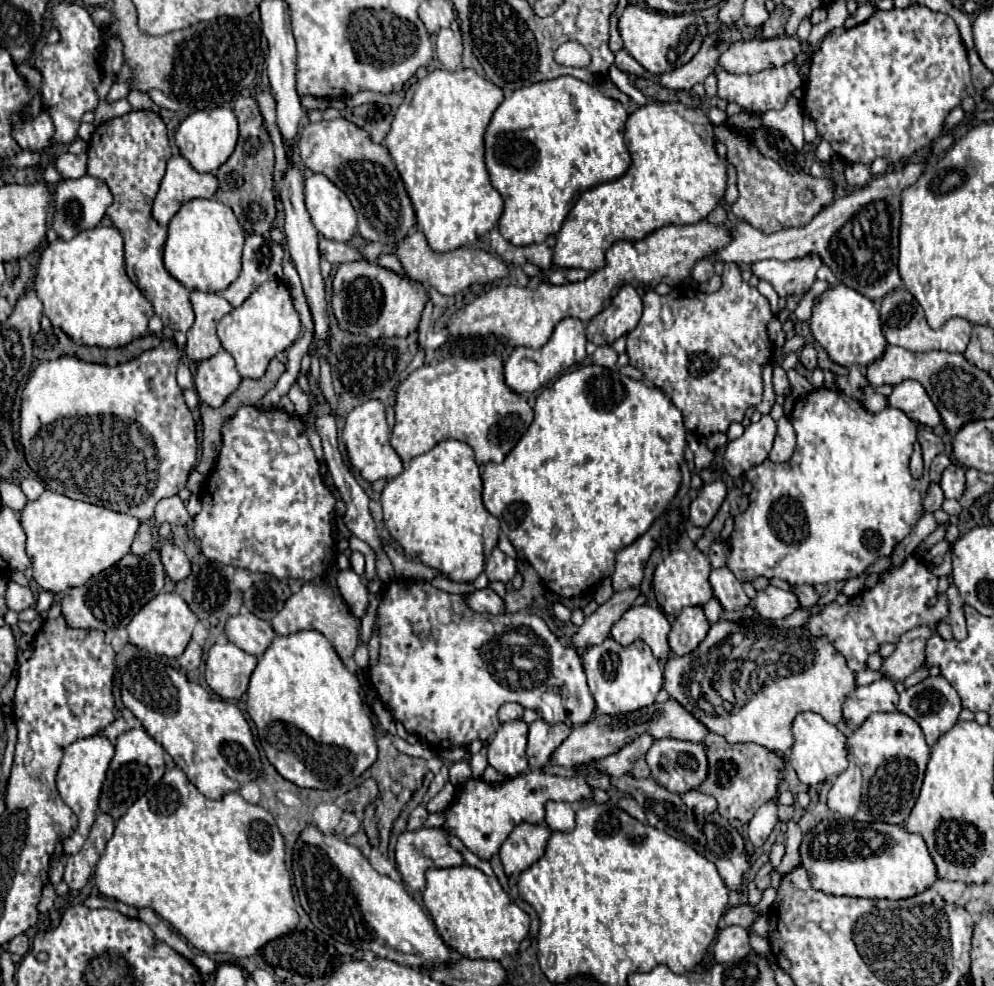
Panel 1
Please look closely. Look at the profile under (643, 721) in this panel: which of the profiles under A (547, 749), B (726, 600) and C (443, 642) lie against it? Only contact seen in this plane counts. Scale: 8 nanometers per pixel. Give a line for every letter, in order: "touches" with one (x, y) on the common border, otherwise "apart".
A: touches (560, 745)
B: apart
C: touches (584, 723)

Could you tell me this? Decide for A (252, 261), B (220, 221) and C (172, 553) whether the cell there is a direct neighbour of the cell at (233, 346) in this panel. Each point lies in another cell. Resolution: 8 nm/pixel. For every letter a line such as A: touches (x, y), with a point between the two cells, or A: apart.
A: touches (249, 294)
B: apart
C: apart

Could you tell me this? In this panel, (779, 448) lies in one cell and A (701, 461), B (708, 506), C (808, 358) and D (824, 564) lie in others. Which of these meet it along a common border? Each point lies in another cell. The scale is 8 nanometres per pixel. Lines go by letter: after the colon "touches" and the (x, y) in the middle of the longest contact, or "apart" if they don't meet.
A: apart
B: apart
C: apart
D: touches (794, 449)

